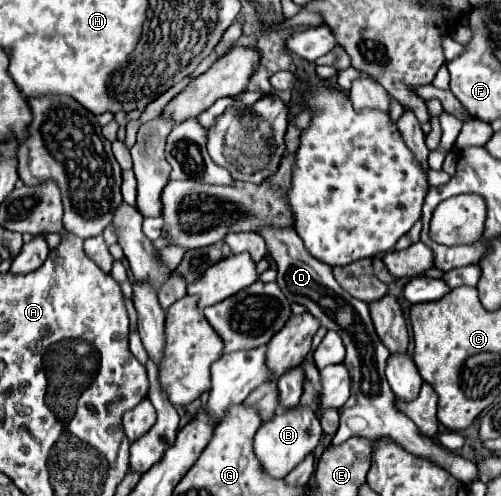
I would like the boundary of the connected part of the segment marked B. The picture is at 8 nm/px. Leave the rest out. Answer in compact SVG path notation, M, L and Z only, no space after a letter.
M299 406L293 410L277 412L273 420L265 422L255 434L253 450L255 450L255 456L263 472L269 474L269 478L285 478L297 464L301 464L301 460L305 460L307 454L315 450L321 434L323 430L321 430L321 424L315 412L311 412L311 408L307 406Z

